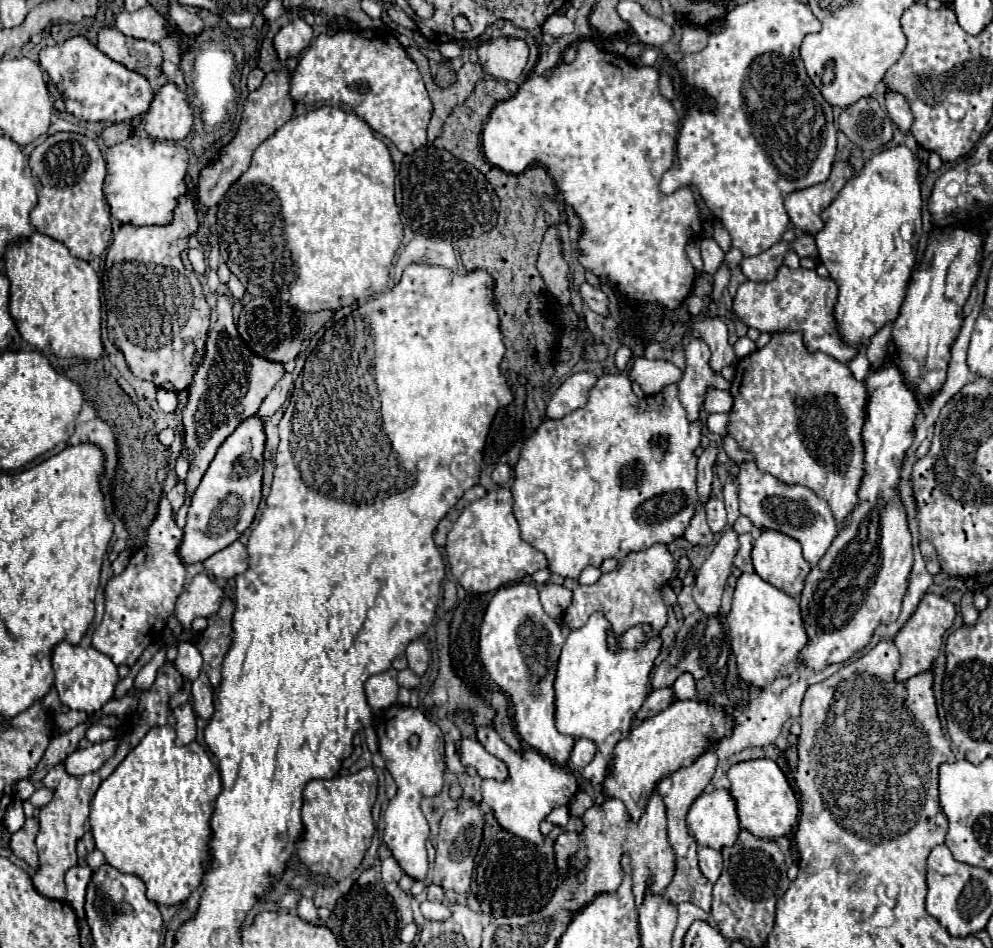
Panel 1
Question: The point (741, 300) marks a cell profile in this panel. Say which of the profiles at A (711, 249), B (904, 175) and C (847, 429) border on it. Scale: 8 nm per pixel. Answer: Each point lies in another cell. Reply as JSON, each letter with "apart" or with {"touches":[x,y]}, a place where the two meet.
{"A":"apart","B":{"touches":[837,322]},"C":{"touches":[807,350]}}

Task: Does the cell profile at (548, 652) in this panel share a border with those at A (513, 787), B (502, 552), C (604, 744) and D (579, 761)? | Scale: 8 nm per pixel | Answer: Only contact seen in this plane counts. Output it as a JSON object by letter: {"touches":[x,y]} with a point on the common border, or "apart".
{"A":{"touches":[545,756]},"B":{"touches":[509,583]},"C":{"touches":[554,695]},"D":{"touches":[570,751]}}

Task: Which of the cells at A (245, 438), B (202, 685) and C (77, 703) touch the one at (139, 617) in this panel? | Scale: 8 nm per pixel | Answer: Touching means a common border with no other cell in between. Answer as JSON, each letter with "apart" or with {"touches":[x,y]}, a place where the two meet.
{"A":{"touches":[177,548]},"B":"apart","C":{"touches":[104,654]}}

